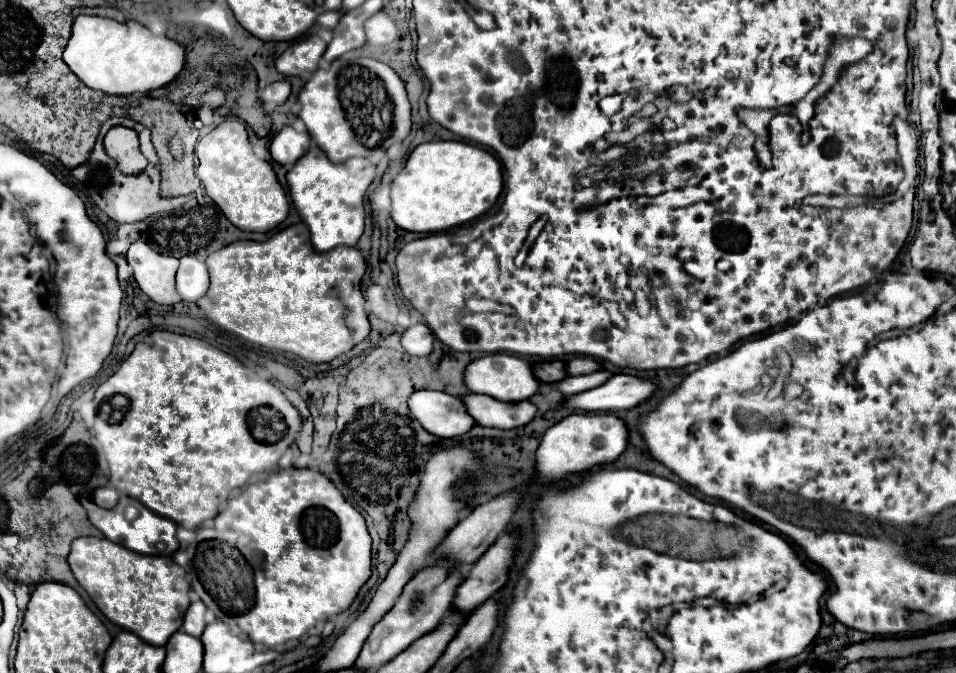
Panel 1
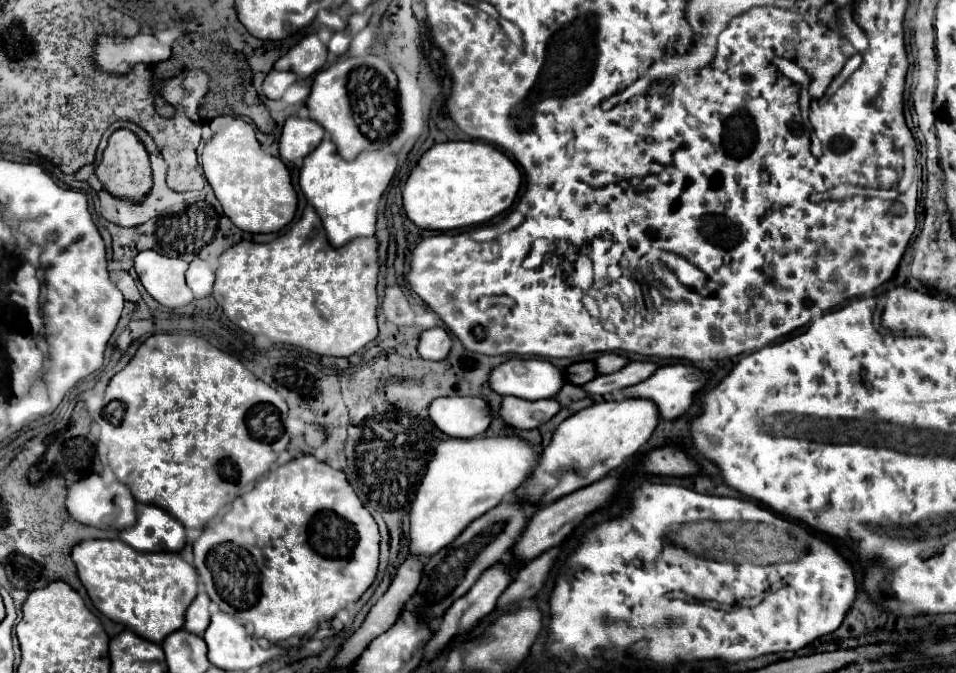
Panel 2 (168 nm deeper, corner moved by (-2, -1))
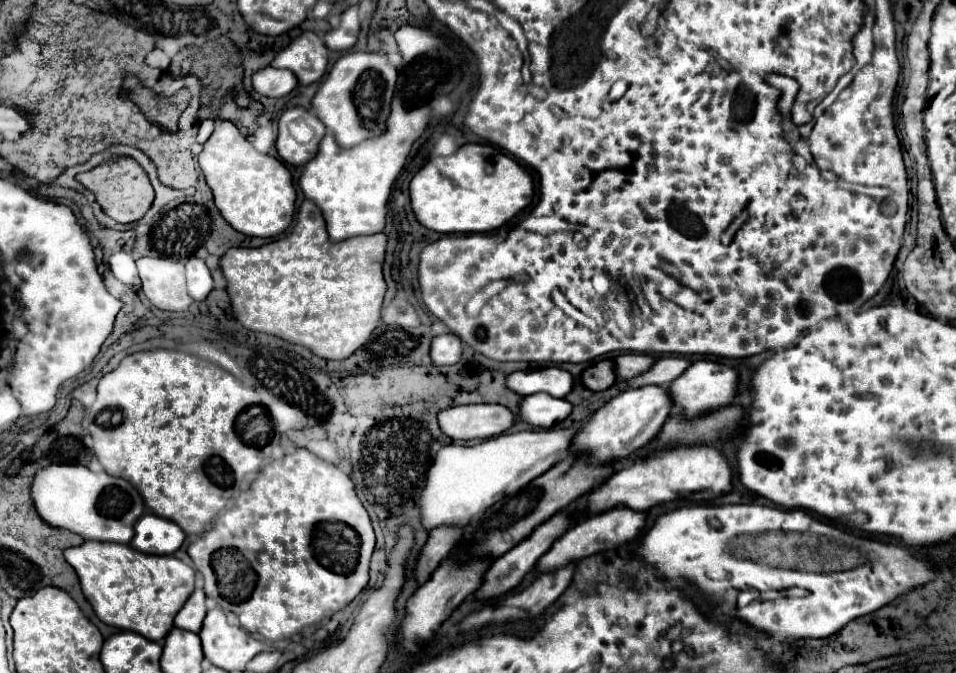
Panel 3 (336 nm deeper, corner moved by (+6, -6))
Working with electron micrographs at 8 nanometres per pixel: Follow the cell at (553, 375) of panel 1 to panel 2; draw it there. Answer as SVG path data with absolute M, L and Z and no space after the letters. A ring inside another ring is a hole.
M581 361L581 363L573 363L565 369L565 379L577 387L585 385L587 381L591 381L593 377L597 377L595 365L591 361Z

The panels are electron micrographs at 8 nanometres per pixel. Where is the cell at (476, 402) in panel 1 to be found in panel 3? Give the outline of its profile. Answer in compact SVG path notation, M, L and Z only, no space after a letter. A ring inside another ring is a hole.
M531 394L521 400L519 416L541 428L553 428L557 422L563 422L573 410L573 404L563 398L549 398L549 394Z

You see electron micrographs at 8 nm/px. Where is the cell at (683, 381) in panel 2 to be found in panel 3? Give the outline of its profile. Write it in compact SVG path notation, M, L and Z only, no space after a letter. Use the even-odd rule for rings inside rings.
M699 360L695 364L691 364L691 368L687 368L669 388L673 404L689 418L693 416L701 416L705 412L711 412L715 408L727 406L733 402L733 398L737 396L737 388L739 388L739 372L733 366L727 364L719 364L713 360Z

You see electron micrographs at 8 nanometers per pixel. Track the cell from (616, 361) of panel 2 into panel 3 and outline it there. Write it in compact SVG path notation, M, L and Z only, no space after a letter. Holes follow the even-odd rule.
M623 354L615 360L615 364L617 376L623 380L631 380L645 374L655 364L655 358L649 354Z

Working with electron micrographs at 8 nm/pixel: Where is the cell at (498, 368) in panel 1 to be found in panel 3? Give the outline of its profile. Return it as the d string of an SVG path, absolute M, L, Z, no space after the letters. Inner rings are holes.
M557 366L513 372L507 378L507 386L521 396L545 392L553 398L565 398L571 392L573 384L575 384L575 378L567 370Z

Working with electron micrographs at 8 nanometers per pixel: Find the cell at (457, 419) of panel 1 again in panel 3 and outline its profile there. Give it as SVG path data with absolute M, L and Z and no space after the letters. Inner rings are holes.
M467 404L453 406L439 414L441 430L455 440L493 438L507 432L517 414L499 404Z

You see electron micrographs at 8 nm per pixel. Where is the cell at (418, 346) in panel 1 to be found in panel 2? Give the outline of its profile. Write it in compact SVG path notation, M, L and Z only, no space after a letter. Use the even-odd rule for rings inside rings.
M443 327L425 329L419 337L417 353L421 359L429 359L429 361L445 359L449 349L451 349L451 337Z

